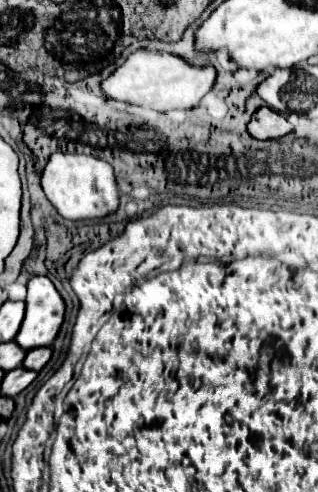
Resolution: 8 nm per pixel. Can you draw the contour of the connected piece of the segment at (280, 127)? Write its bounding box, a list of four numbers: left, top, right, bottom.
[248,107,292,139]

